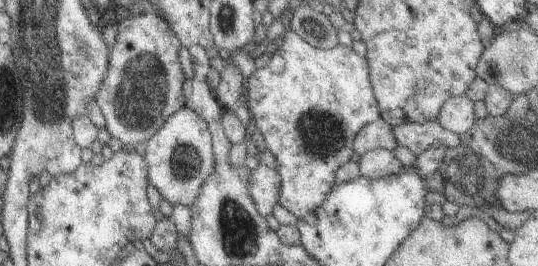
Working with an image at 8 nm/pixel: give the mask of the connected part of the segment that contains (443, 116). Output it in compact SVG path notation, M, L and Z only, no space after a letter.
M464 94L450 97L440 106L436 123L458 135L467 132L475 121L473 107L473 101Z

